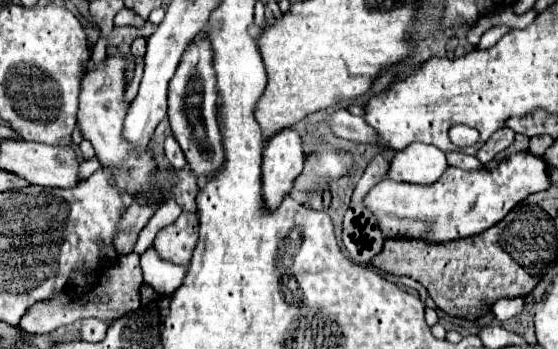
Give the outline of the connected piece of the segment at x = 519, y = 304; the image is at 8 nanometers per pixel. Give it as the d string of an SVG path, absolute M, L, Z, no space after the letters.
M499 299L495 305L493 305L493 315L499 319L499 321L507 321L511 317L515 317L517 313L521 313L523 309L523 299Z

